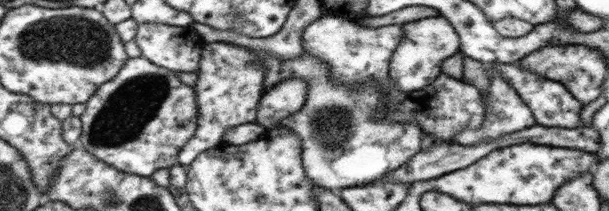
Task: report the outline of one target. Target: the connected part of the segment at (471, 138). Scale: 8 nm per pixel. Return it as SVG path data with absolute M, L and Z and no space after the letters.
M485 65L485 71L488 77L488 87L484 97L481 97L483 103L483 120L478 127L474 129L464 128L458 130L453 136L453 143L460 145L472 145L482 140L498 139L507 136L509 133L526 129L532 124L536 124L529 107L518 97L515 89L508 85L507 81L499 74L499 71L490 65Z

